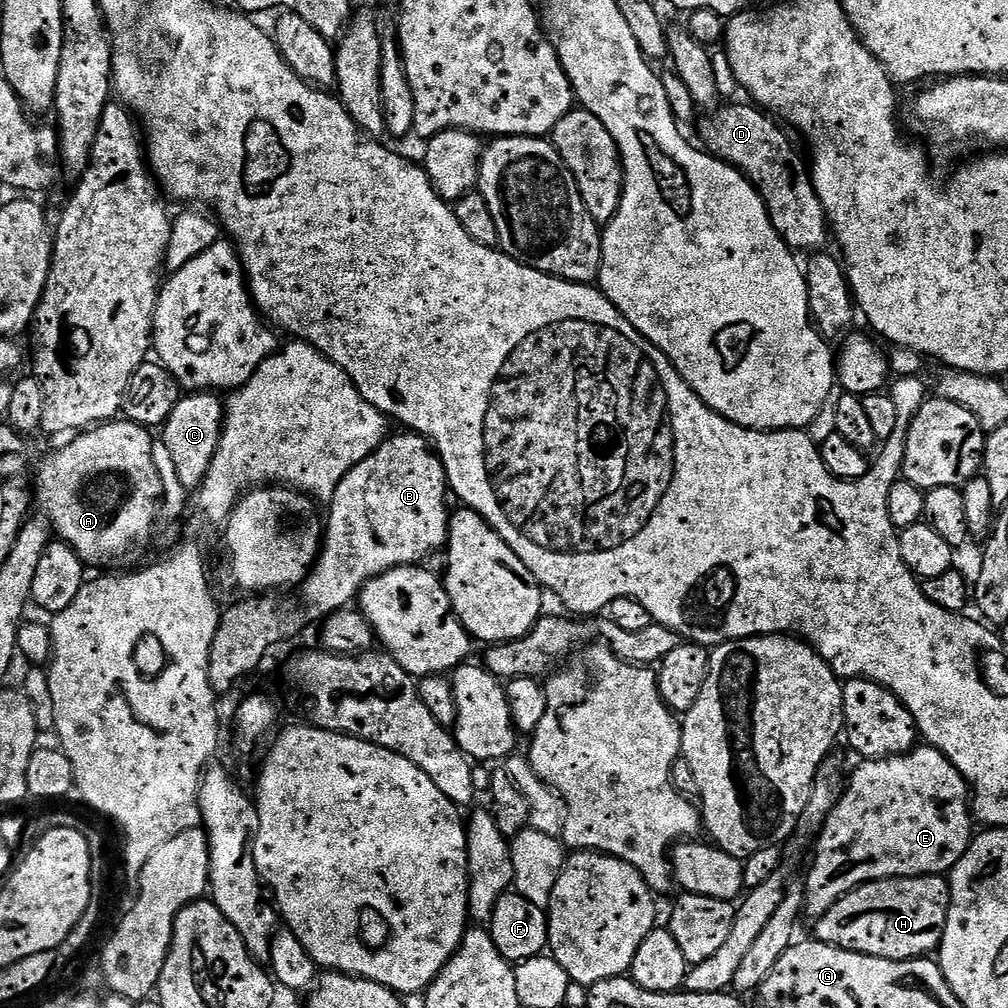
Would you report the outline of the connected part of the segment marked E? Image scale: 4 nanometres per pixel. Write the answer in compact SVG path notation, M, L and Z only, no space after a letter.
M917 746L905 755L891 756L888 760L864 760L861 765L853 774L852 781L849 784L847 781L840 801L828 815L828 821L814 844L816 861L806 879L806 912L812 918L826 914L836 900L871 880L951 873L974 839L969 789L960 772L937 748Z

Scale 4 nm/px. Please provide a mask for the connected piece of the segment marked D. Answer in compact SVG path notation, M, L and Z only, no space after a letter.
M748 103L749 105L726 104L717 107L709 115L713 116L705 122L705 145L703 144L703 147L709 153L715 154L719 159L723 160L725 164L732 165L733 168L747 176L748 180L756 187L756 192L762 198L774 230L787 242L789 248L793 250L799 250L799 248L812 248L808 250L823 249L827 245L824 243L830 240L830 225L826 210L822 206L822 198L818 198L818 190L814 190L812 173L805 157L803 160L796 153L795 146L788 141L787 134L783 132L785 129L767 111L761 110L751 103Z

